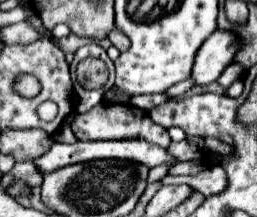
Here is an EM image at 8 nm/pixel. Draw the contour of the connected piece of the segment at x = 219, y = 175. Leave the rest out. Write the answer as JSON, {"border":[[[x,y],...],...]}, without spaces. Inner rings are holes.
{"border":[[[213,164],[197,176],[166,175],[159,182],[161,185],[187,184],[193,186],[195,190],[199,190],[203,196],[213,196],[213,194],[219,194],[227,188],[227,174],[219,164]]]}

